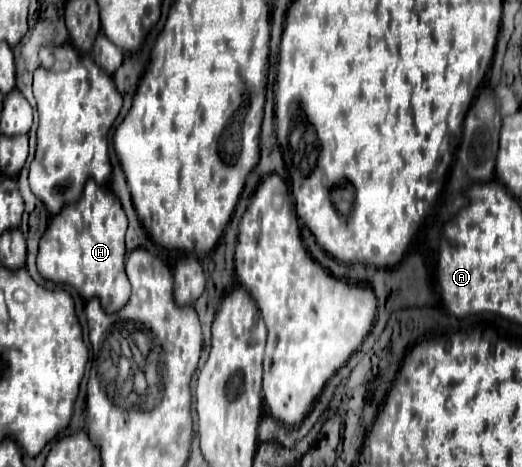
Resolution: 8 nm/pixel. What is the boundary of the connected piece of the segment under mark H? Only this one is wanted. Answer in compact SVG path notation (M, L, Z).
M88 182L84 198L76 206L68 206L60 218L52 218L48 230L40 238L38 272L54 284L70 284L84 298L98 298L106 314L116 314L126 306L132 292L124 274L126 260L126 214L120 200L106 188Z

